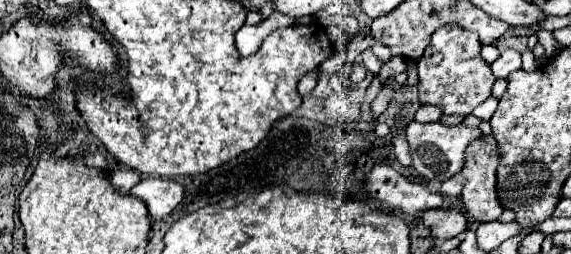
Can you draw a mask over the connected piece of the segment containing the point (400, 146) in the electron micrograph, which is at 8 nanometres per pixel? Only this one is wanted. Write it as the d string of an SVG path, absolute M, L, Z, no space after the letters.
M403 134L395 136L393 144L395 144L395 154L397 154L397 160L401 162L401 166L411 166L411 156L409 156L409 146L407 146L405 136Z

